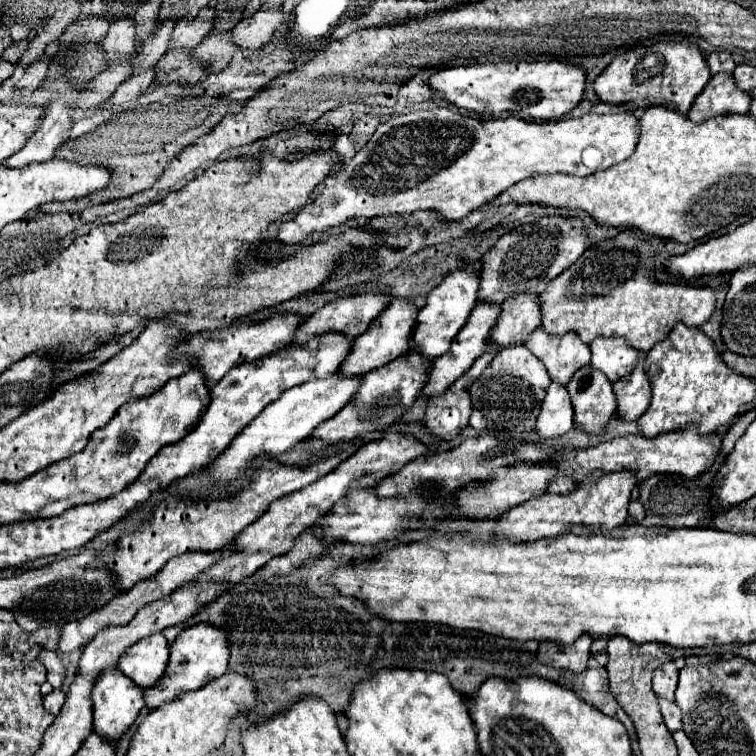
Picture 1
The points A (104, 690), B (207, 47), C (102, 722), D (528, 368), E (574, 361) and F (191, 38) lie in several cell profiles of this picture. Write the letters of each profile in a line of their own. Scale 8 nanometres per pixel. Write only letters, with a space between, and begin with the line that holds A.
A C
B
D
E
F

